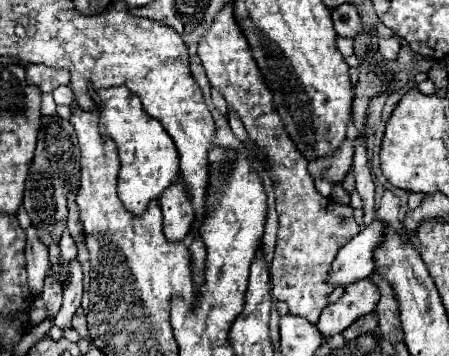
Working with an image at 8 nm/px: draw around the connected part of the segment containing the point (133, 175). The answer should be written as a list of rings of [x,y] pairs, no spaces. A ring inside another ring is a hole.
[[[116,86],[116,88],[106,88],[98,92],[100,104],[100,136],[110,138],[116,144],[118,158],[120,158],[120,172],[118,172],[118,196],[124,204],[124,208],[134,214],[142,216],[152,200],[158,200],[162,192],[178,180],[178,148],[174,146],[174,140],[168,136],[164,126],[150,118],[142,104],[140,98],[134,96],[128,88]]]

